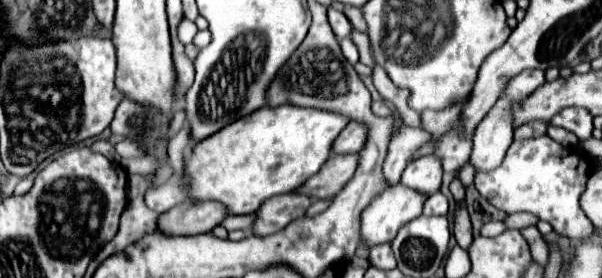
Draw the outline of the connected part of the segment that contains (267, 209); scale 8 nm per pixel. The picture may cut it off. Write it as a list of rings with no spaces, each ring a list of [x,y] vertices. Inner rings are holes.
[[[302,193],[292,195],[276,195],[276,199],[268,199],[264,207],[258,211],[258,219],[252,225],[252,233],[256,235],[272,235],[282,231],[290,221],[302,217],[310,207],[312,199]]]

